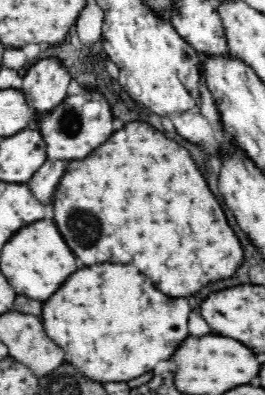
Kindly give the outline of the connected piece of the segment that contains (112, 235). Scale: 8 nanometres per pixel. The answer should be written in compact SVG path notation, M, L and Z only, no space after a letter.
M146 122L126 124L90 158L70 164L56 190L54 210L58 228L84 264L144 264L136 268L172 298L194 296L210 282L228 280L244 264L244 246L190 152Z

